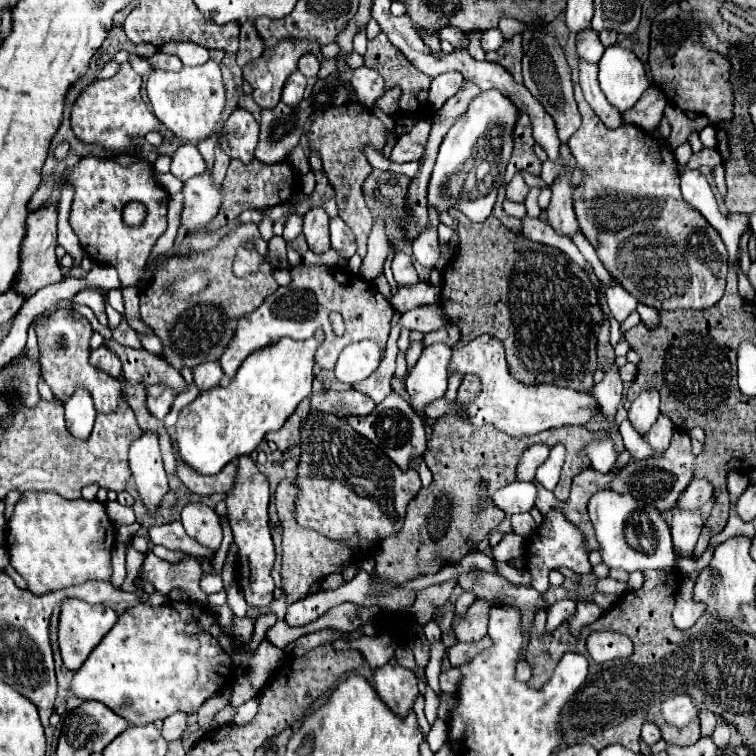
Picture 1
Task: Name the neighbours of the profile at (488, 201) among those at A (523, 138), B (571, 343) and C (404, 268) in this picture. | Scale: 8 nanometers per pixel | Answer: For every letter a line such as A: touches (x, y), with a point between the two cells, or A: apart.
A: touches (512, 135)
B: touches (469, 218)
C: apart

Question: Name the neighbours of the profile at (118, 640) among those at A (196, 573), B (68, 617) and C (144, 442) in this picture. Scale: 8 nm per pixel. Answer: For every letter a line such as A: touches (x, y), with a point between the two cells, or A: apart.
A: touches (197, 602)
B: touches (97, 645)
C: apart

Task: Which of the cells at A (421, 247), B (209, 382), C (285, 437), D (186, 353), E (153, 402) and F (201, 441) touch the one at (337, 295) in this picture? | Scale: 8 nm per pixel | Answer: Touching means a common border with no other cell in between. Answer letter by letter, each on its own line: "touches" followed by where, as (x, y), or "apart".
A: apart
B: touches (221, 367)
C: apart
D: touches (245, 316)
E: apart
F: touches (306, 339)

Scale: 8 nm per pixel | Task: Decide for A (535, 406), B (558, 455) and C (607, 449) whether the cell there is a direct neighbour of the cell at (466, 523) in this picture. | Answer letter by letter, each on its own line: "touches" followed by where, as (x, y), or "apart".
A: touches (500, 430)
B: touches (564, 457)
C: touches (586, 455)

